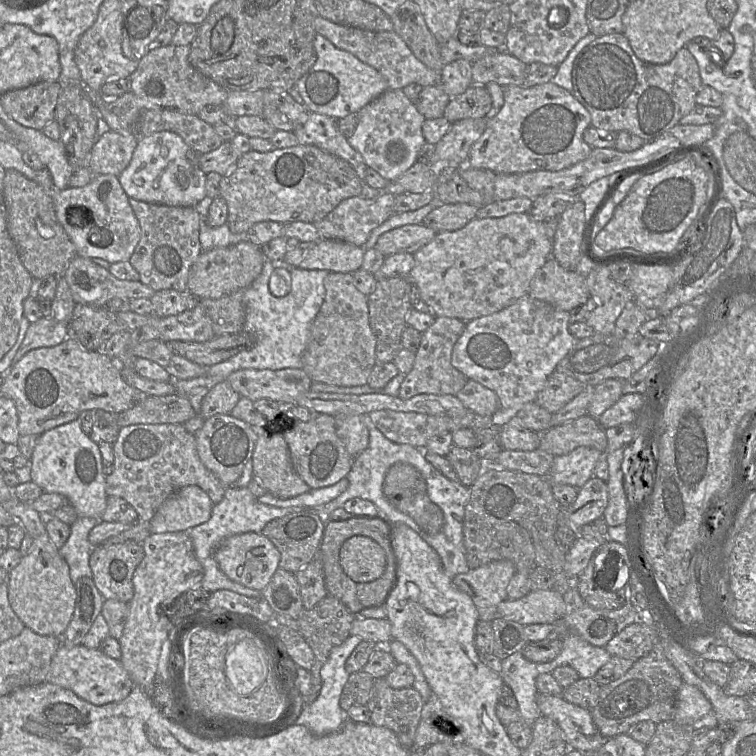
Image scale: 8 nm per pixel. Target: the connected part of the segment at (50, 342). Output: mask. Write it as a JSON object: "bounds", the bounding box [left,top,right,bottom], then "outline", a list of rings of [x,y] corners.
{"bounds":[11,318,69,366],"outline":[[[44,318],[30,323],[25,337],[15,354],[11,366],[14,366],[27,352],[37,348],[53,347],[69,336],[69,323]]]}

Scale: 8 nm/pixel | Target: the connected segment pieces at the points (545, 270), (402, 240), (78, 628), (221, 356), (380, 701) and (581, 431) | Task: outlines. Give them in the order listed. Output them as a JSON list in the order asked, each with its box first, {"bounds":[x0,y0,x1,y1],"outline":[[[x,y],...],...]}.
[{"bounds":[528,257,590,312],"outline":[[[553,257],[537,271],[528,294],[568,312],[590,298],[585,275],[563,268]]]},{"bounds":[375,223,437,257],"outline":[[[423,223],[408,224],[385,232],[377,241],[375,248],[385,257],[397,253],[415,254],[431,242],[437,232]]]},{"bounds":[60,577,104,647],"outline":[[[82,577],[74,583],[76,591],[75,608],[72,619],[63,635],[60,645],[74,647],[82,641],[96,617],[101,614],[104,598],[95,586],[92,578]]]},{"bounds":[167,332,255,367],"outline":[[[245,332],[214,337],[206,342],[169,341],[167,346],[180,356],[209,367],[249,349],[255,343],[253,337]]]},{"bounds":[367,678,423,750],"outline":[[[385,678],[374,679],[371,697],[367,704],[370,710],[370,723],[393,731],[402,747],[408,750],[414,748],[414,739],[421,719],[423,700],[420,693],[413,687],[394,689]]]},{"bounds":[539,415,608,456],"outline":[[[589,415],[551,427],[541,433],[539,449],[553,456],[566,455],[580,446],[597,449],[604,456],[608,452],[605,428]]]}]

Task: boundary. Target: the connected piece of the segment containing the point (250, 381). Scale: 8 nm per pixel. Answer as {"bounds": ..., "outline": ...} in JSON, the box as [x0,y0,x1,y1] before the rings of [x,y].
{"bounds":[226,368,312,405],"outline":[[[299,368],[241,369],[231,373],[226,381],[241,397],[253,402],[267,398],[282,405],[295,405],[297,398],[312,385],[310,377]]]}

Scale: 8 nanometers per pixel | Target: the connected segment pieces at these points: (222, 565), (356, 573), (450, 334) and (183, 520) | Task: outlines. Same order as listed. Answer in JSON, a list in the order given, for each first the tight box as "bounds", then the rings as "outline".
[{"bounds":[214,532,280,591],"outline":[[[248,532],[224,539],[214,554],[219,569],[232,581],[247,588],[263,591],[279,568],[280,553],[262,534]]]},{"bounds":[340,535,386,583],"outline":[[[356,535],[347,539],[340,549],[340,564],[355,583],[373,582],[386,571],[383,548],[372,538]]]},{"bounds":[398,317,468,399],"outline":[[[435,317],[434,323],[421,333],[421,343],[416,352],[412,370],[403,380],[398,397],[410,399],[419,394],[453,395],[465,386],[468,378],[451,364],[454,345],[462,335],[466,322],[450,317]]]},{"bounds":[150,485,214,533],"outline":[[[189,485],[167,498],[150,522],[150,533],[168,533],[190,530],[207,522],[214,504],[200,487]]]}]

